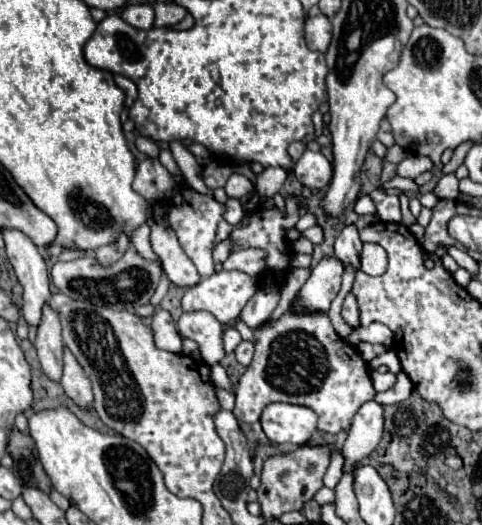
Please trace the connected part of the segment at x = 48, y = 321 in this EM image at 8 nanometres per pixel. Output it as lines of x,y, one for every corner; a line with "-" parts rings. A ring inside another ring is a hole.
45,305
45,309
43,309
43,321
37,329
35,349
37,349
43,373
51,381
61,381
61,375
63,375
61,323
59,323
57,313
49,305

